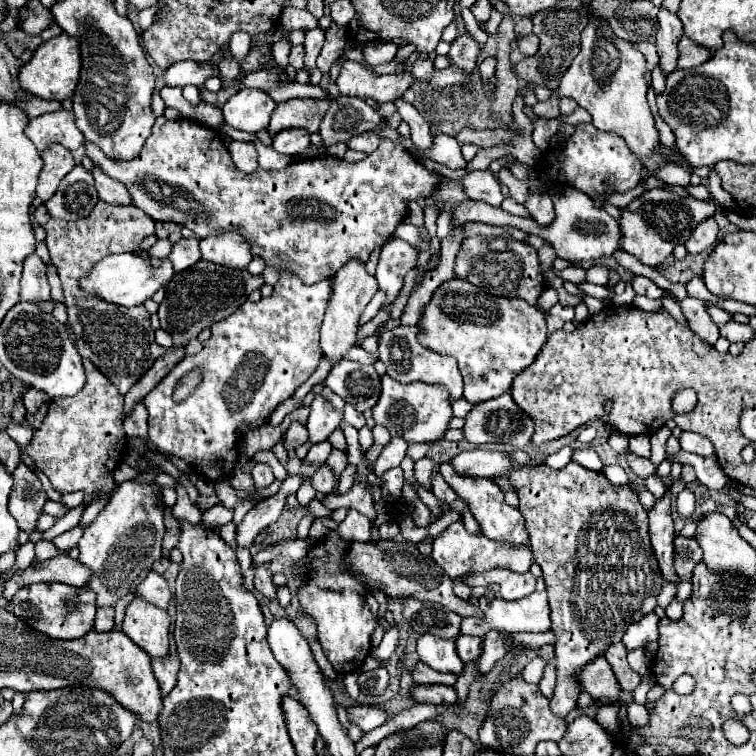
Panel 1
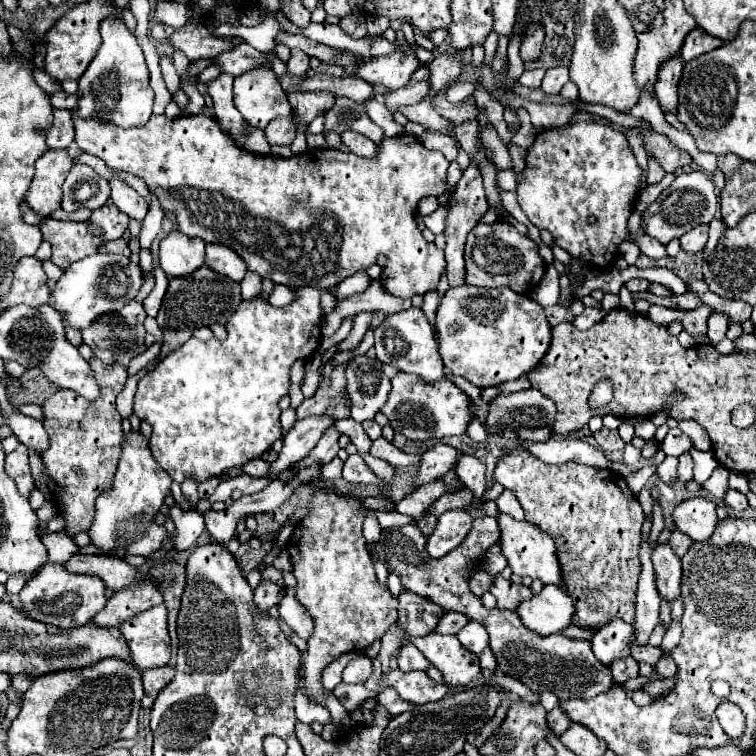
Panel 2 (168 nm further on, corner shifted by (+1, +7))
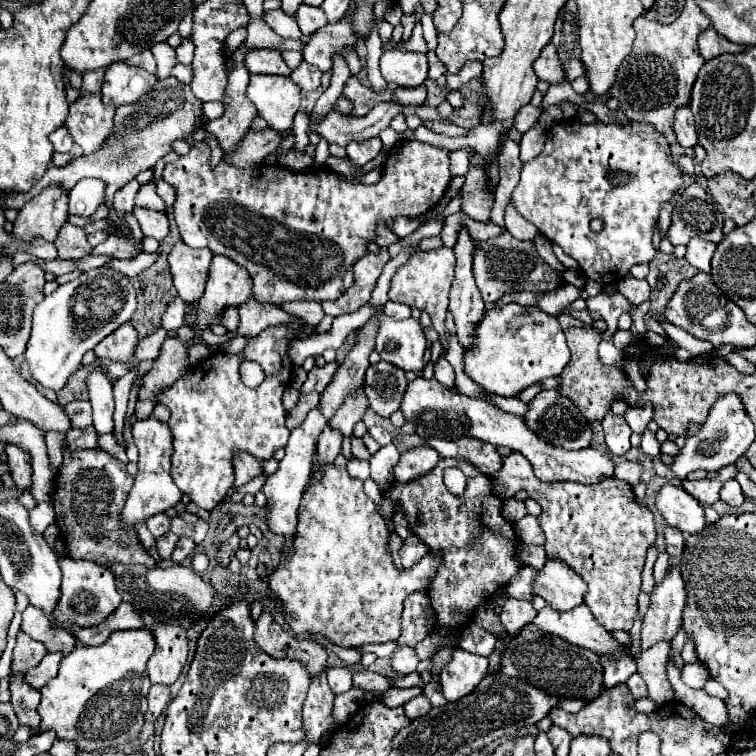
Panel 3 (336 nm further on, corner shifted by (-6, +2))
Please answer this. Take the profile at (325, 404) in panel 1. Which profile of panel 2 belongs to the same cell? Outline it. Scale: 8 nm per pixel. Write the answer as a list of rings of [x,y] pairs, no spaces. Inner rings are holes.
[[[327,415],[295,421],[291,431],[287,431],[287,435],[283,437],[283,449],[279,451],[277,461],[271,463],[269,473],[265,477],[279,477],[283,471],[291,469],[295,463],[307,457],[331,421],[333,417]]]

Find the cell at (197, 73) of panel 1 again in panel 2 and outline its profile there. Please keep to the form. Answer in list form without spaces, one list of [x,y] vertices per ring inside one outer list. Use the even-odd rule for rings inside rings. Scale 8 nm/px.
[[[241,43],[239,47],[215,57],[213,63],[217,63],[221,71],[231,73],[233,77],[239,77],[245,71],[261,67],[261,63],[265,63],[265,53],[253,49],[249,43]]]

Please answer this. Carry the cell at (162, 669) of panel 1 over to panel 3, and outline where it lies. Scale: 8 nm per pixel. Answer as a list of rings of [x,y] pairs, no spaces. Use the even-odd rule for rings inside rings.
[[[152,684],[150,694],[148,694],[148,710],[146,710],[146,720],[154,722],[168,706],[170,702],[170,686],[164,684]]]

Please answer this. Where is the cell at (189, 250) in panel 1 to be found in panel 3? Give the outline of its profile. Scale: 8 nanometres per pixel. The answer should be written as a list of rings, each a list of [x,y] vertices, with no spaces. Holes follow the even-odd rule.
[[[178,240],[170,254],[168,264],[174,276],[174,286],[184,302],[198,302],[204,294],[204,284],[208,280],[208,268],[212,262],[212,252],[208,248],[194,250]]]

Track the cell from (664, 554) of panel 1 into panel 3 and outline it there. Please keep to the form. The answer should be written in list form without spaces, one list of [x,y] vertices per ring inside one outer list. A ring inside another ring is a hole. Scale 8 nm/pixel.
[[[672,566],[650,596],[650,608],[642,624],[642,650],[660,640],[670,642],[682,626],[682,610],[686,604],[686,590],[680,566]]]

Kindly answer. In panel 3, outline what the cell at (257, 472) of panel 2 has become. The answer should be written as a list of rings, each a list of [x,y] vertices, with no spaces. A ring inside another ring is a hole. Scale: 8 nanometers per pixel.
[[[240,454],[240,458],[236,458],[236,480],[234,480],[234,488],[250,482],[252,478],[256,478],[260,474],[264,474],[262,462],[256,460],[256,458],[252,458],[250,454]]]

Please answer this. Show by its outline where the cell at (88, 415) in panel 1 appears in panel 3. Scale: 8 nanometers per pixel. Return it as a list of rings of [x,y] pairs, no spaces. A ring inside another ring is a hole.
[[[100,448],[90,450],[64,450],[64,462],[58,468],[56,486],[52,504],[56,510],[56,526],[60,528],[60,536],[70,548],[70,556],[78,560],[92,560],[96,564],[108,564],[108,562],[128,562],[128,564],[144,564],[148,568],[156,566],[156,560],[144,550],[144,546],[138,542],[138,538],[124,538],[124,534],[116,532],[116,520],[120,518],[120,510],[126,502],[128,490],[132,488],[134,478],[126,472],[126,466]]]

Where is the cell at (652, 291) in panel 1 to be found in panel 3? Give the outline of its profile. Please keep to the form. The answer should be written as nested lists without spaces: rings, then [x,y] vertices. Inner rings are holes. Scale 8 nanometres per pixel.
[[[626,276],[618,282],[618,290],[632,302],[642,304],[650,296],[650,286],[646,280],[636,280],[634,276]]]

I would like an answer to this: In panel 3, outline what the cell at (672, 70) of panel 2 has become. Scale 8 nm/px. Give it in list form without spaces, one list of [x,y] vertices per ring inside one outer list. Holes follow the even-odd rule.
[[[680,106],[674,112],[674,132],[678,138],[678,144],[684,148],[692,148],[698,138],[696,138],[696,130],[694,130],[694,118],[688,106]]]

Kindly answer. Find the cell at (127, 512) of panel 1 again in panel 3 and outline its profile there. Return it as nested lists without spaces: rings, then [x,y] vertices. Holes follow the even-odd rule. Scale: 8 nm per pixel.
[[[150,416],[142,422],[132,424],[132,436],[134,436],[134,442],[138,446],[140,458],[138,458],[138,474],[134,478],[132,490],[128,494],[124,510],[120,514],[120,530],[122,532],[136,532],[136,528],[140,524],[146,524],[146,520],[150,516],[156,516],[162,510],[174,508],[182,498],[182,492],[178,490],[178,486],[170,478],[172,434],[168,430],[168,424],[162,424]]]

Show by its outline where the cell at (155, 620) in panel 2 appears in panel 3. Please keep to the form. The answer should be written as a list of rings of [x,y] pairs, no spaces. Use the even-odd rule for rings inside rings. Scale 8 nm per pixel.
[[[152,626],[156,648],[148,660],[148,678],[152,684],[174,684],[186,664],[188,640],[180,626]]]

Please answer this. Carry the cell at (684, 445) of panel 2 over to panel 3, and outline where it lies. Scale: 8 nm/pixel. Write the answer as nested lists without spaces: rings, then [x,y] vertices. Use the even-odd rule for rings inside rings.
[[[726,394],[712,406],[708,414],[708,422],[702,424],[702,430],[696,436],[686,440],[686,444],[680,448],[680,454],[674,456],[674,462],[670,468],[678,478],[686,474],[686,460],[688,460],[688,474],[700,468],[718,470],[722,466],[734,464],[748,450],[752,440],[754,440],[754,424],[746,416],[740,398],[736,394]]]

